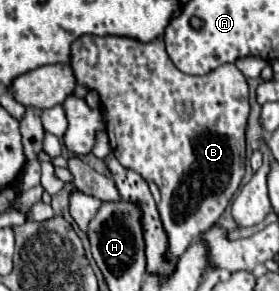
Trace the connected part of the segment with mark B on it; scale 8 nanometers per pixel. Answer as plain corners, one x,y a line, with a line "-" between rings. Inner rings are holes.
84,35
74,41
70,63
76,81
100,95
106,133
116,159
126,169
132,169
142,177
152,177
158,185
162,193
158,211
170,237
170,257
178,259
190,243
218,221
226,203
230,203
242,183
246,167
246,123
250,113
246,77
236,65
220,65
202,77
182,73
170,61
162,35
150,43
120,35

